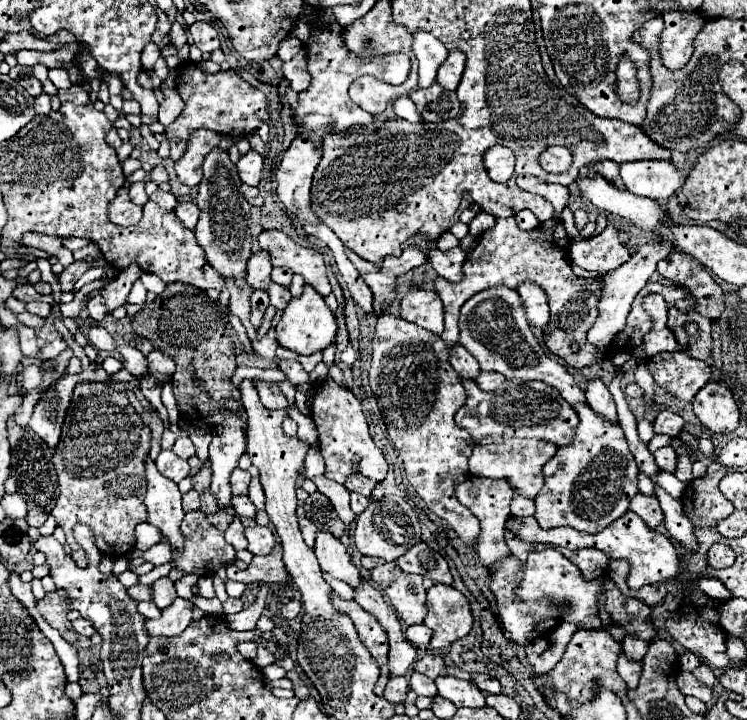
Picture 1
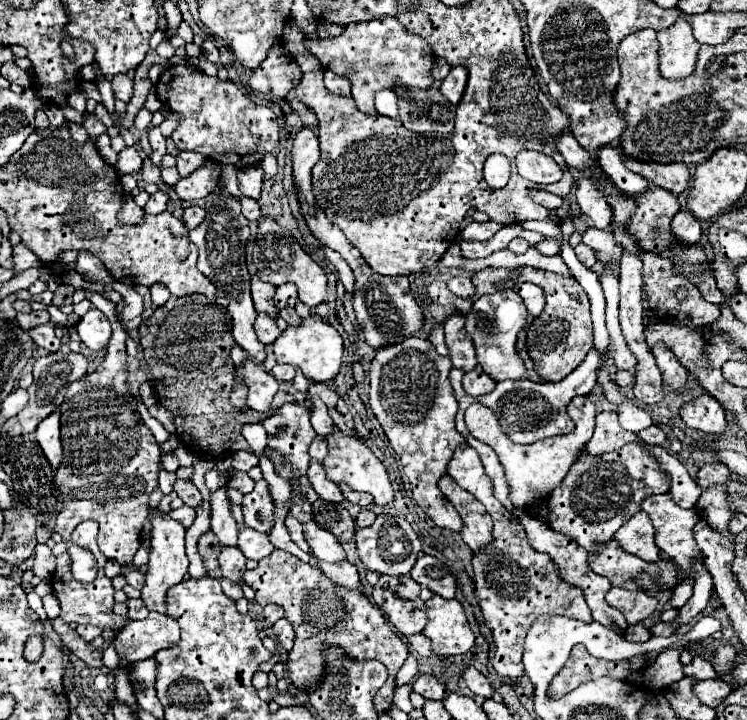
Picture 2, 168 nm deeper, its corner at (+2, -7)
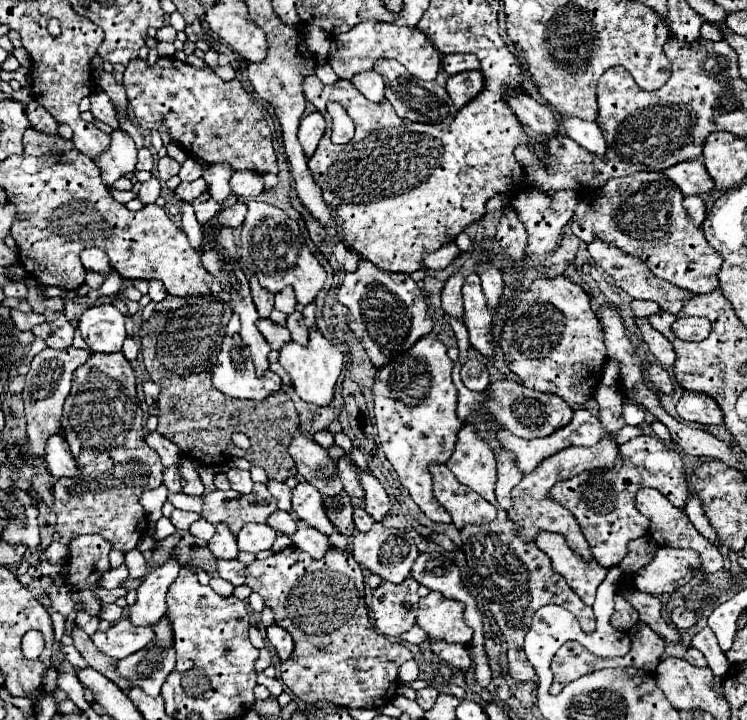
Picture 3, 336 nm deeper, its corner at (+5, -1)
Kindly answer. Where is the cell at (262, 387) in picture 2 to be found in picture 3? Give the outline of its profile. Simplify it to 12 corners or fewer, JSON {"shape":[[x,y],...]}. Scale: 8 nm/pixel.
{"shape":[[239,334],[223,338],[213,386],[241,400],[265,400],[281,388],[267,372],[257,378]]}

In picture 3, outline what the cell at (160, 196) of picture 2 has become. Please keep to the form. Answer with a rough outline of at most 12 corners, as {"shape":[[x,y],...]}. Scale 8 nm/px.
{"shape":[[151,178],[141,184],[137,198],[153,204],[161,190],[159,180]]}

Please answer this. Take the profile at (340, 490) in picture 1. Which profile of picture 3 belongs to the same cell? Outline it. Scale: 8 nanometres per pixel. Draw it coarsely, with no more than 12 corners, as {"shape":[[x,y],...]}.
{"shape":[[297,432],[289,444],[297,472],[323,496],[343,490],[335,460]]}

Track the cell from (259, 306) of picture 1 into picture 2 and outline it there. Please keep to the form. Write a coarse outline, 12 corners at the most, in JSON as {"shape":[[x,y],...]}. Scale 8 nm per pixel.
{"shape":[[258,314],[254,332],[262,344],[272,344],[280,334],[270,316]]}

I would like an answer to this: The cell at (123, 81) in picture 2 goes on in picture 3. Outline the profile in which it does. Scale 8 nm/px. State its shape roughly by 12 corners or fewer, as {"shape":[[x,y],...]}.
{"shape":[[169,56],[131,60],[141,128],[209,166],[277,174],[239,80]]}

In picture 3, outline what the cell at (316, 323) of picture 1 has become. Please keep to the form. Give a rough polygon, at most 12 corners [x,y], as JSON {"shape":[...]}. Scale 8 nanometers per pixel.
{"shape":[[319,330],[289,342],[279,364],[297,396],[329,406],[343,354]]}

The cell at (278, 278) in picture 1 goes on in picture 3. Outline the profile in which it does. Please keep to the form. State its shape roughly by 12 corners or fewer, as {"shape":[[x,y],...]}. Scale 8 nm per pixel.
{"shape":[[285,288],[275,296],[275,308],[293,314],[295,294]]}

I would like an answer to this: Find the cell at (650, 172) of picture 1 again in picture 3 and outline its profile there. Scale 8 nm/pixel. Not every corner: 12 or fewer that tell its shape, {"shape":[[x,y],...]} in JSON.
{"shape":[[561,116],[561,130],[589,152],[605,156],[597,122]]}

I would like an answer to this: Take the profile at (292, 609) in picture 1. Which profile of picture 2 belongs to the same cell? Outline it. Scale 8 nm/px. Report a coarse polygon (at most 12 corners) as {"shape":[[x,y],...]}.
{"shape":[[286,618],[272,626],[274,636],[284,646],[292,648],[294,630]]}

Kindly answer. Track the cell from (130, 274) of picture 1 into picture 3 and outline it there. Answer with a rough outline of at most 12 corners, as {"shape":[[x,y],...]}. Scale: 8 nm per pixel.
{"shape":[[129,360],[73,374],[55,532],[129,552],[163,482]]}

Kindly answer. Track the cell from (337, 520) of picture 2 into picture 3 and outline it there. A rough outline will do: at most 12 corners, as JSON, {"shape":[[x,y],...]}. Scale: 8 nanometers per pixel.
{"shape":[[347,494],[325,498],[333,526],[351,536],[353,504]]}

